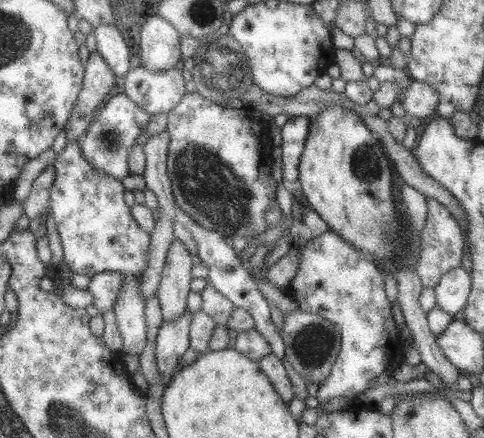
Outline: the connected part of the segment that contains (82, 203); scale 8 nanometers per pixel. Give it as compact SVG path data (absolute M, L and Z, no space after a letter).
M80 139L67 141L64 149L55 163L58 176L52 189L51 211L59 227L65 263L75 274L82 273L90 278L108 271L125 273L127 276L141 275L149 265L150 233L138 226L130 212L131 208L123 198L126 190L123 181L96 169L83 156Z

